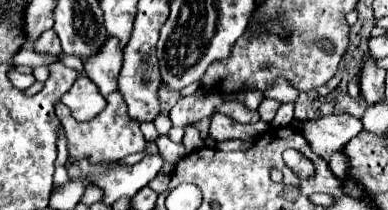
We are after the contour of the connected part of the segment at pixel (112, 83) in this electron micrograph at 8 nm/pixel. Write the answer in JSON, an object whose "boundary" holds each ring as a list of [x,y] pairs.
{"boundary":[[[108,39],[106,47],[102,47],[102,55],[98,59],[90,59],[84,63],[86,75],[98,85],[102,95],[118,91],[118,73],[122,65],[122,51],[116,39]]]}

